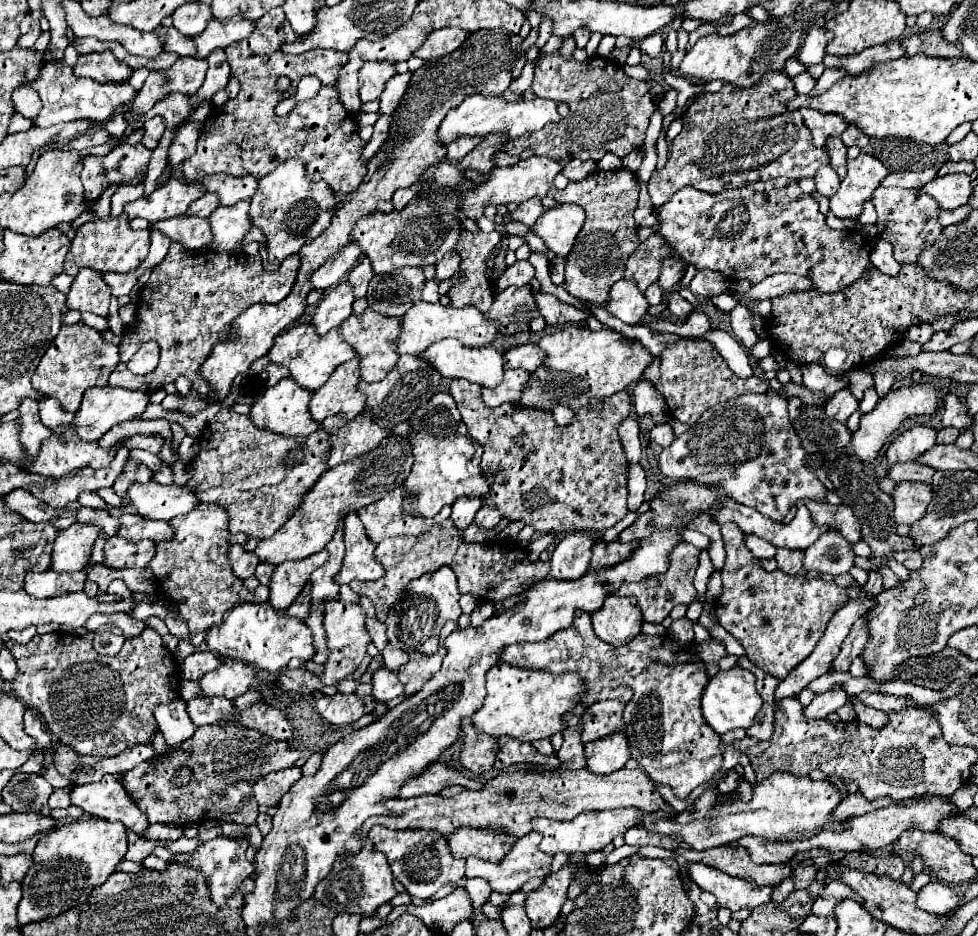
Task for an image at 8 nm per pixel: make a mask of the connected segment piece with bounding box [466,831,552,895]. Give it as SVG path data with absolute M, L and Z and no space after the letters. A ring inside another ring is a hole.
M532 831L524 837L520 837L514 847L498 861L498 863L492 863L492 861L482 861L480 857L474 857L470 855L466 859L466 877L482 877L490 883L492 891L498 891L498 893L514 893L518 891L526 881L530 881L532 877L546 877L548 875L548 869L550 869L550 863L552 863L552 855L546 855L538 849L538 843L540 843L542 835Z

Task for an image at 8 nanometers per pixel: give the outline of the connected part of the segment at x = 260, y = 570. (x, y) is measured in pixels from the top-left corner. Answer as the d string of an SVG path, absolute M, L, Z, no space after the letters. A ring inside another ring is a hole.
M260 563L258 567L256 567L256 571L254 571L254 577L258 579L258 583L260 585L268 585L268 581L270 581L270 573L274 571L274 567L272 565L266 565L266 563Z

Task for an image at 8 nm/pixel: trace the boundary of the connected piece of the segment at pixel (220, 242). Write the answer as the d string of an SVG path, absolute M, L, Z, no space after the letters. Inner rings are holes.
M242 201L232 207L218 207L208 217L212 229L212 243L208 245L210 251L230 253L242 247L242 239L252 227L250 221L246 221L248 205L250 201Z

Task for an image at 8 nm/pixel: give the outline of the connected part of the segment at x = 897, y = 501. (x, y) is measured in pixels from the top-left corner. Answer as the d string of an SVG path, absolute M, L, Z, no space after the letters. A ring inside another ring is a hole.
M900 481L890 497L894 501L894 521L912 525L924 517L926 505L932 499L932 487L928 483Z

